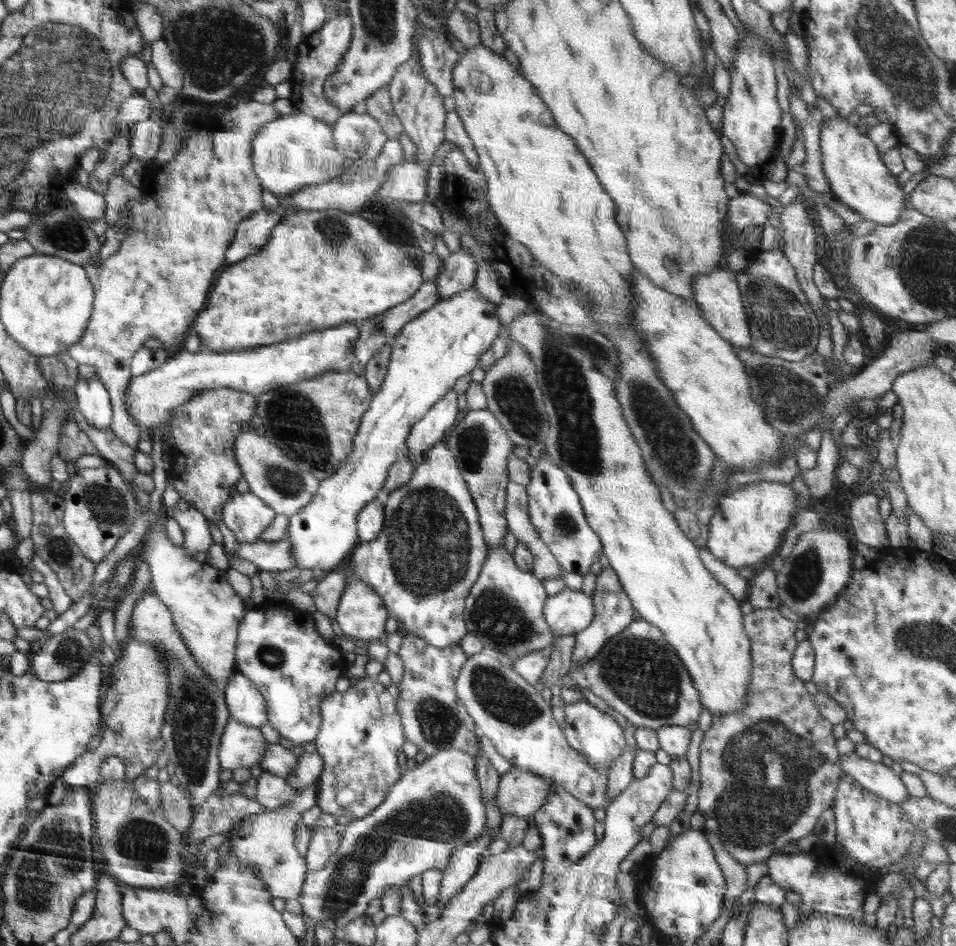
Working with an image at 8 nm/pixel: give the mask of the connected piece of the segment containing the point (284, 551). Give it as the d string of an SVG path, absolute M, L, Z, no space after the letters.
M287 536L274 542L258 540L252 544L240 543L236 546L236 554L256 564L261 571L284 572L296 567L294 558L291 558L291 542Z

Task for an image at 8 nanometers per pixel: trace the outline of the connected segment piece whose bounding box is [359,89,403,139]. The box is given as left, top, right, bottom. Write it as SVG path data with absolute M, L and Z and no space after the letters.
M387 89L374 92L359 110L373 116L381 124L388 139L397 139L398 134L403 131L402 123L393 111L391 96Z

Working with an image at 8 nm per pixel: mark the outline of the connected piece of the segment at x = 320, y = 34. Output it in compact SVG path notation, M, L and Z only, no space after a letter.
M346 10L345 14L336 16L336 19L326 20L320 30L306 35L304 41L296 47L296 60L293 63L292 74L287 80L292 86L289 101L292 102L295 111L315 116L329 124L335 123L343 115L334 103L326 100L324 84L343 61L343 54L350 48L352 33L352 18L350 12Z

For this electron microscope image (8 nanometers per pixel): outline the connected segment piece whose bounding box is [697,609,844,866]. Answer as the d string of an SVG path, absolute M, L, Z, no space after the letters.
M754 609L752 613L743 616L743 625L746 631L746 636L751 642L751 677L749 687L746 691L745 702L746 708L740 714L726 714L719 716L712 721L708 730L705 731L700 744L700 790L698 791L697 811L702 814L705 820L704 831L713 832L716 838L720 838L722 846L739 862L748 866L752 863L766 861L774 855L774 852L781 848L793 845L792 842L799 838L808 836L817 825L820 815L831 808L833 804L834 793L837 791L838 781L844 776L843 768L841 767L839 752L835 747L837 741L832 734L831 722L824 719L818 713L816 705L814 705L813 695L806 691L804 681L796 678L794 674L791 660L799 643L794 637L796 632L796 623L782 616L779 609Z

